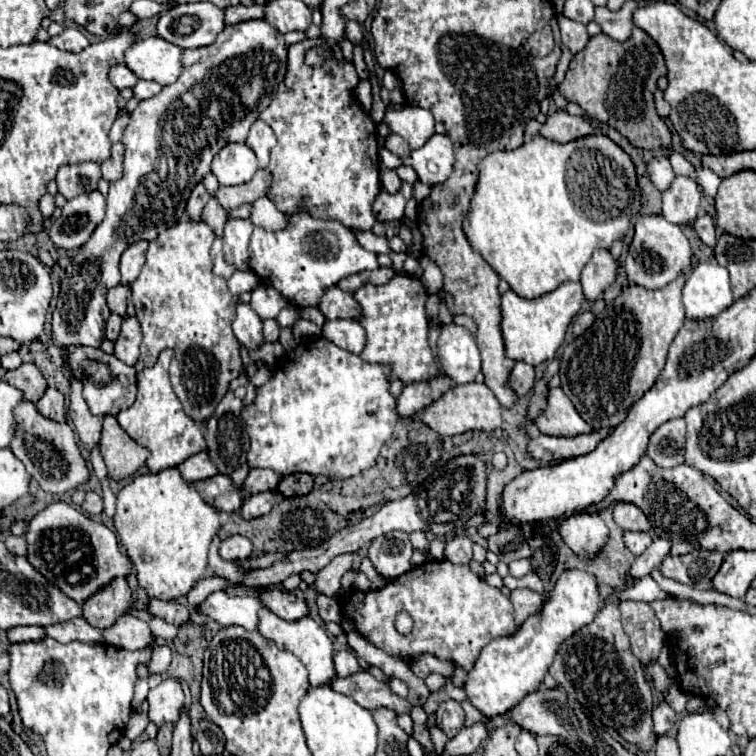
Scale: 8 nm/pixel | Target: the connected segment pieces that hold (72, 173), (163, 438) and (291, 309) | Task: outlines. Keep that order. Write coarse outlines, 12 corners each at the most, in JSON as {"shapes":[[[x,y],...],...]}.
{"shapes":[[[97,162],[63,166],[55,180],[71,200],[95,190],[101,180]],[[171,350],[137,376],[121,428],[151,452],[157,474],[207,448],[181,412],[169,378]],[[285,306],[277,314],[277,322],[289,328],[299,318],[297,306]]]}

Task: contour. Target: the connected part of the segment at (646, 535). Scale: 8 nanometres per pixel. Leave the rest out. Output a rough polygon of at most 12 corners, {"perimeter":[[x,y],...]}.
{"perimeter":[[625,532],[625,544],[639,556],[653,542],[651,532]]}

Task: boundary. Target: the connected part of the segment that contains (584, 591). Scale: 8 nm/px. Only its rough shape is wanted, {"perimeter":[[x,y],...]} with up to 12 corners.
{"perimeter":[[563,572],[539,614],[483,648],[463,686],[483,716],[539,688],[603,600]]}

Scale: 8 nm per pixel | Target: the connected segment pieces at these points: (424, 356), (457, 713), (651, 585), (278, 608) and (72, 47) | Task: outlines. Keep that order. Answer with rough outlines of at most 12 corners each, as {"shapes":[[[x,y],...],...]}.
{"shapes":[[[407,274],[353,292],[361,358],[393,378],[429,380],[427,290]],[[455,700],[439,704],[435,724],[449,738],[465,728],[465,712]],[[651,576],[615,592],[621,600],[653,602],[665,598]],[[261,592],[273,614],[297,622],[309,616],[307,602],[291,592]],[[65,28],[63,34],[49,42],[67,52],[81,52],[89,46],[85,34],[75,28]]]}

